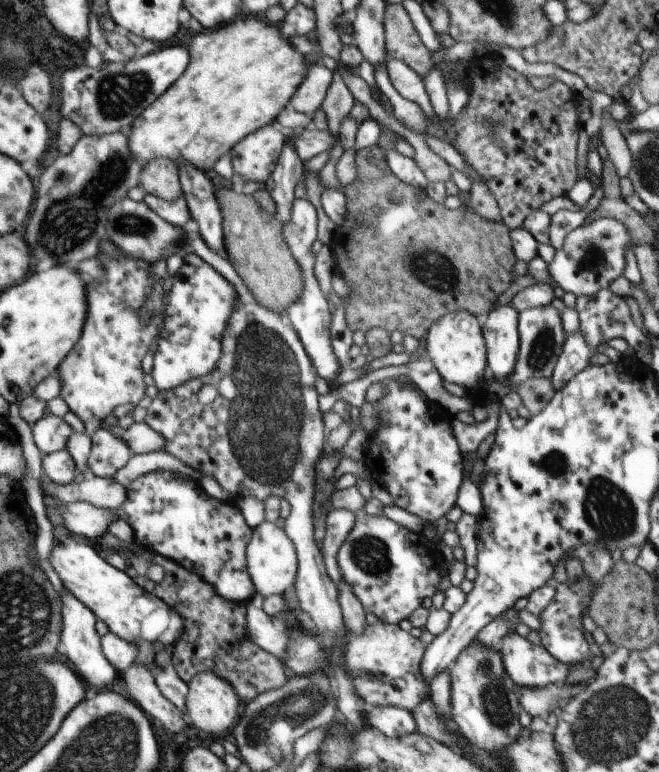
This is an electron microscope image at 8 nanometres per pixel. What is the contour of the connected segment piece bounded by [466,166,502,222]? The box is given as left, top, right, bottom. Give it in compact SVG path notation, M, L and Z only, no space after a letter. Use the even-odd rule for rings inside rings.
M471 166L468 167L466 176L471 181L470 202L474 211L490 222L501 222L502 213L498 208L498 202L482 176Z

